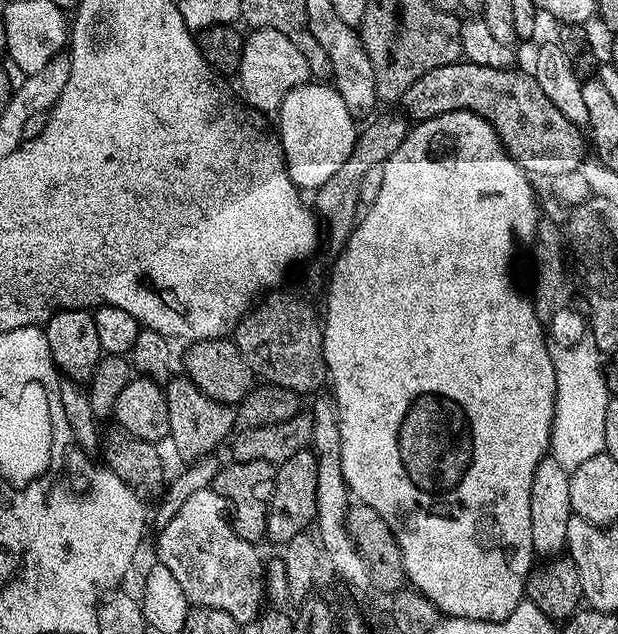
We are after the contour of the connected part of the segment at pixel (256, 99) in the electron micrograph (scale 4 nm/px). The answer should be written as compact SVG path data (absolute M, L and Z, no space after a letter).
M257 28L246 33L237 79L239 79L240 86L243 87L241 96L246 103L257 109L258 112L275 114L278 113L285 94L289 94L289 90L293 90L297 86L308 83L312 79L312 74L309 70L309 62L305 62L305 54L301 54L301 50L297 50L297 46L293 46L293 42L289 42L289 38L285 38L285 34L281 34L281 30Z

